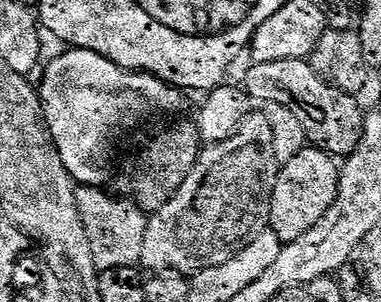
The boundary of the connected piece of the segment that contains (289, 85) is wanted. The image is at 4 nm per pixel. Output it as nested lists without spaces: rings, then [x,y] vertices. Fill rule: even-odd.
[[[299,59],[273,60],[272,63],[257,63],[250,67],[247,74],[247,86],[245,93],[248,99],[259,102],[268,102],[271,106],[280,106],[283,110],[288,110],[295,117],[295,122],[307,133],[308,143],[313,144],[314,149],[323,150],[326,154],[334,156],[336,159],[346,159],[358,148],[360,140],[363,138],[363,124],[365,121],[365,110],[359,107],[360,99],[340,90],[338,85],[326,82],[313,67],[310,61]]]

